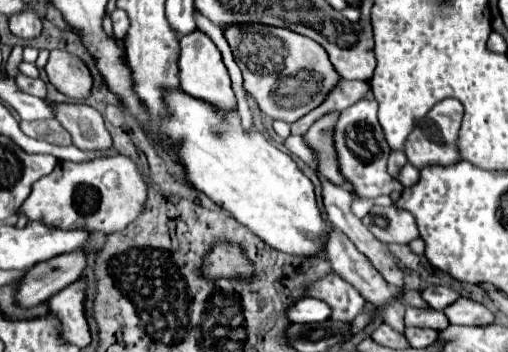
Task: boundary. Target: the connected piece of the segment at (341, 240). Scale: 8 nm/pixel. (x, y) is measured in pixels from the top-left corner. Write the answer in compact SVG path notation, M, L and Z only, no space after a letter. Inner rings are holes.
M333 229L333 233L329 233L329 241L327 241L327 257L333 265L333 271L343 277L345 281L349 281L361 295L365 301L377 305L383 309L383 317L385 323L389 323L393 329L399 329L403 333L405 325L403 325L403 313L405 313L405 305L401 301L397 301L393 297L393 287L381 277L381 273L377 273L377 269L373 269L371 261L353 245L353 241L349 241L349 237L345 237L345 233Z

